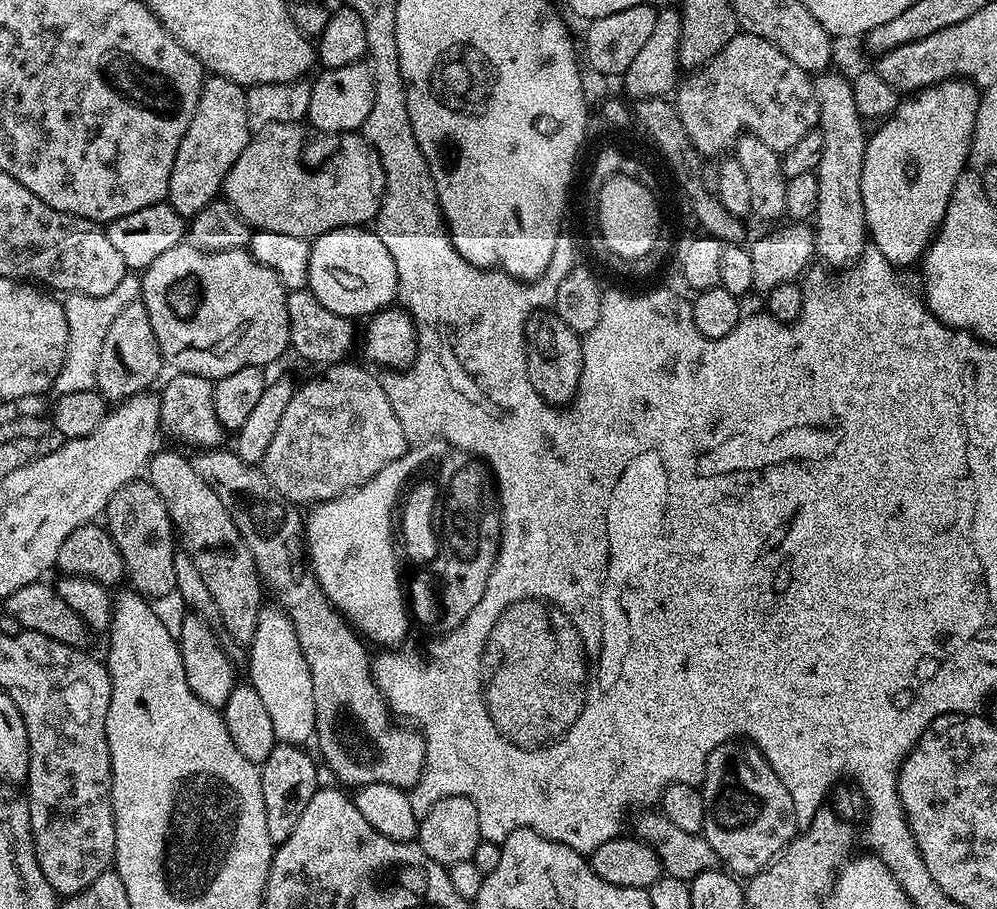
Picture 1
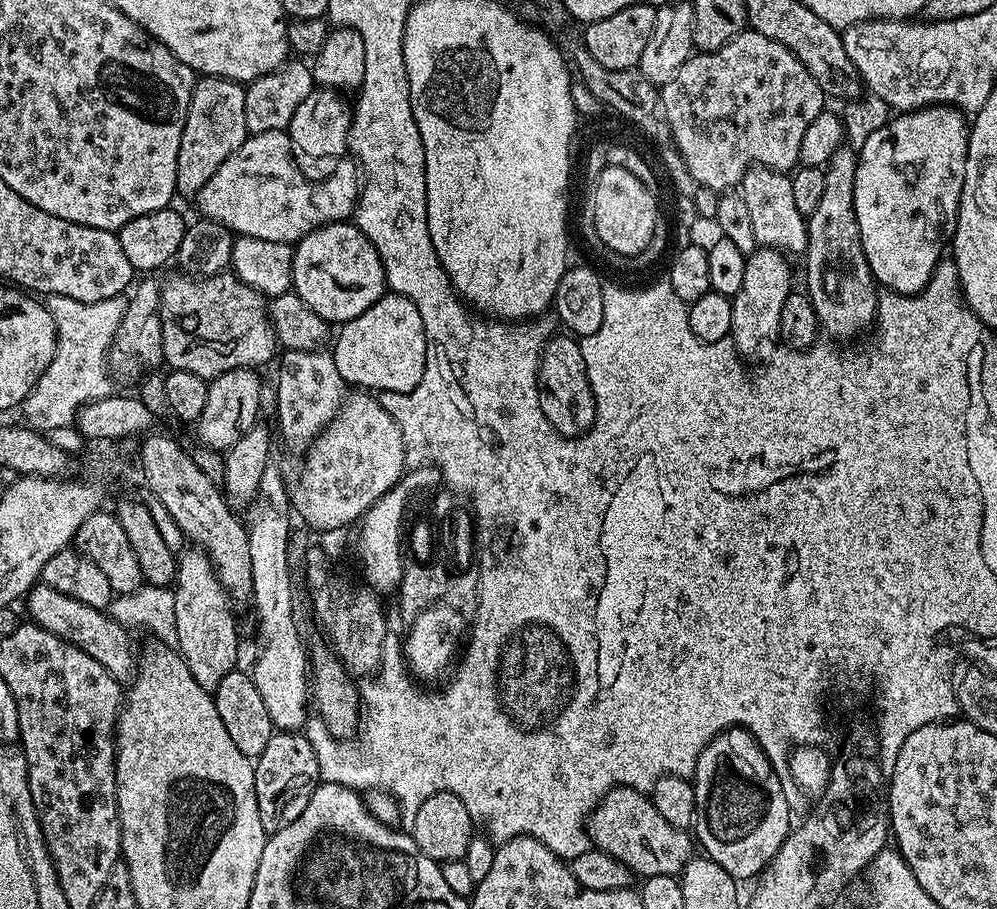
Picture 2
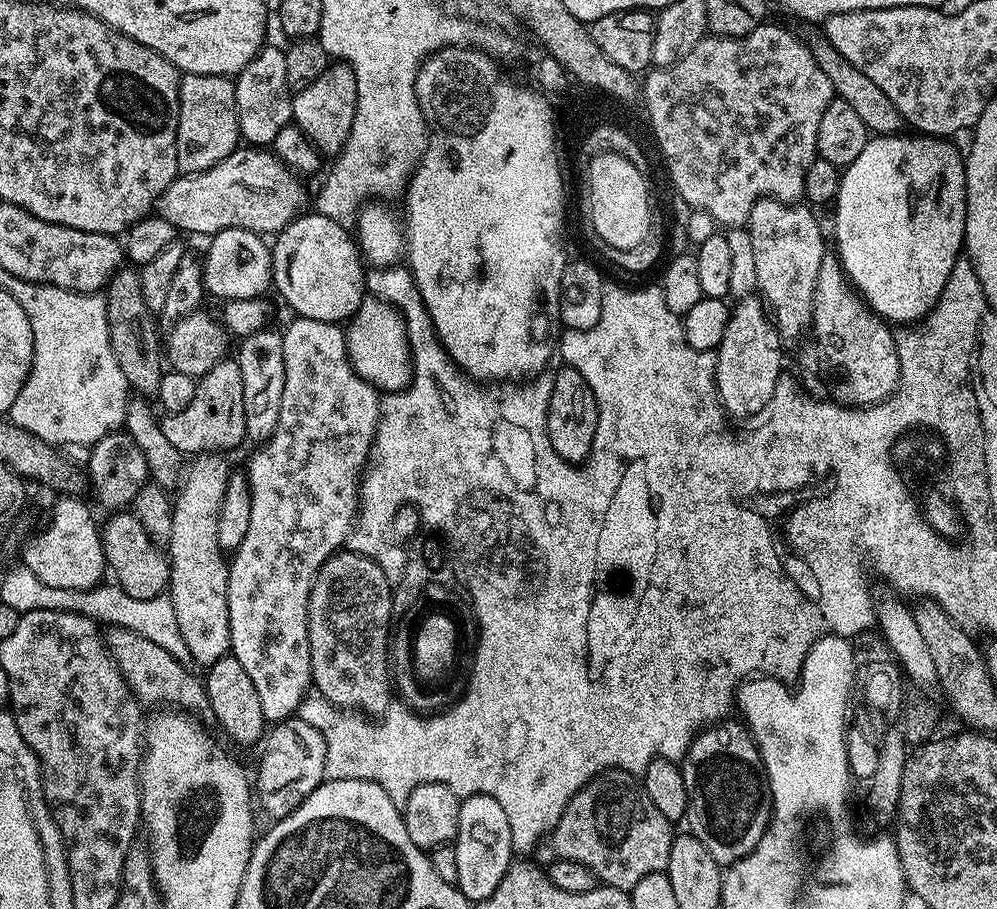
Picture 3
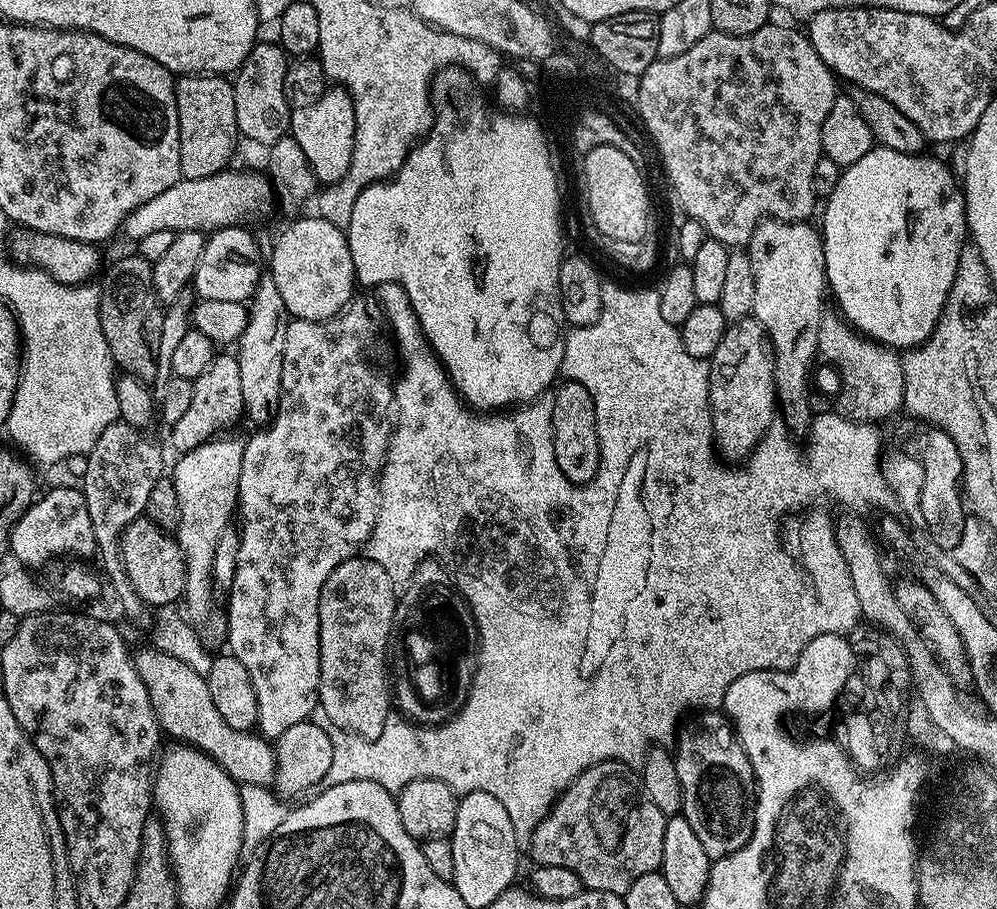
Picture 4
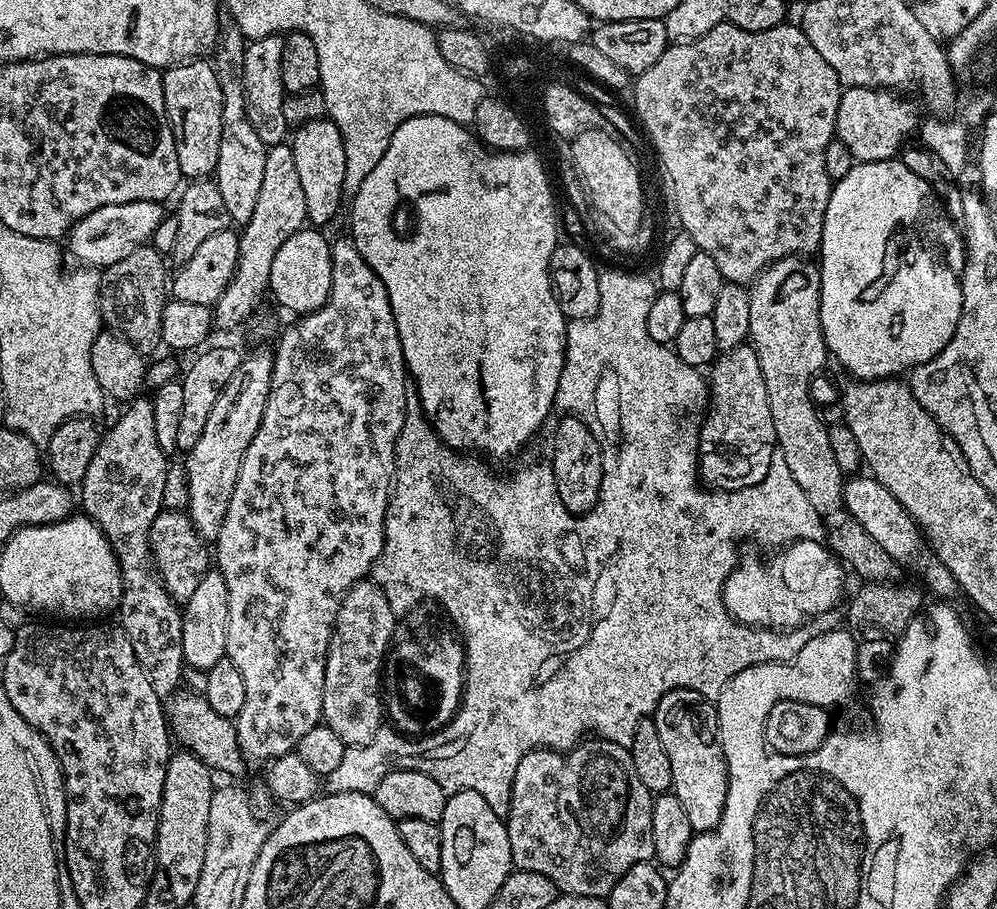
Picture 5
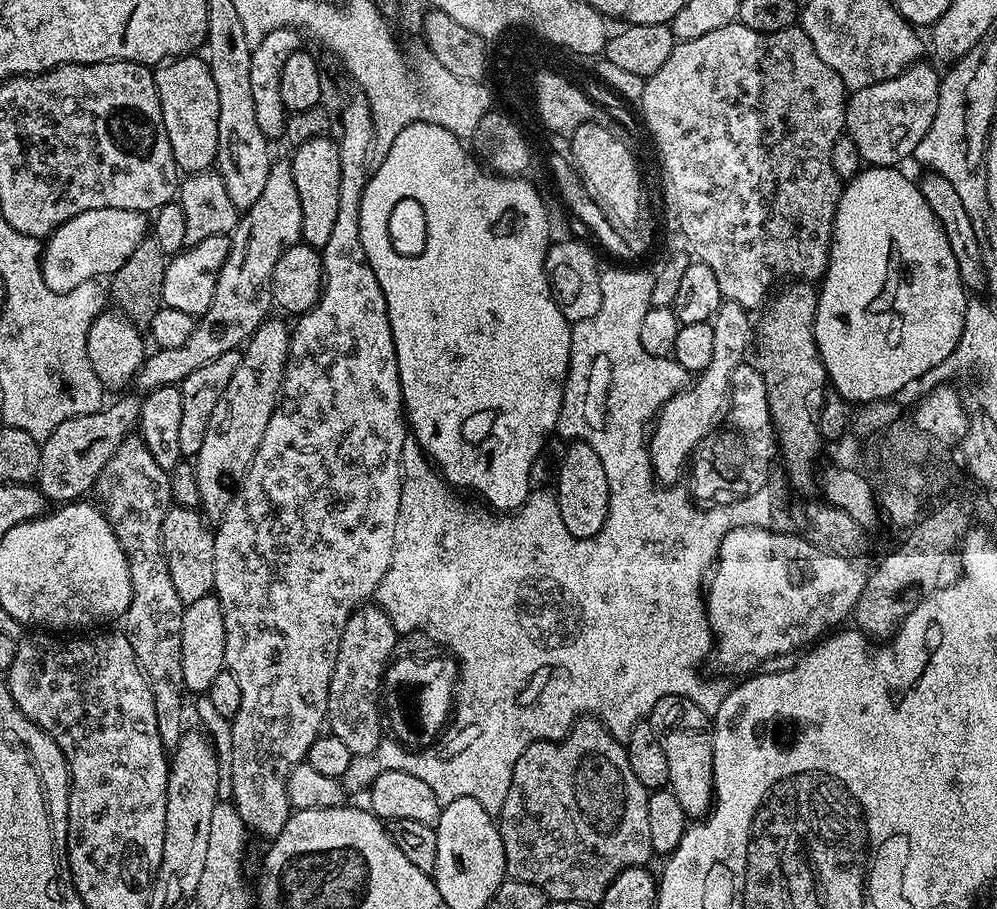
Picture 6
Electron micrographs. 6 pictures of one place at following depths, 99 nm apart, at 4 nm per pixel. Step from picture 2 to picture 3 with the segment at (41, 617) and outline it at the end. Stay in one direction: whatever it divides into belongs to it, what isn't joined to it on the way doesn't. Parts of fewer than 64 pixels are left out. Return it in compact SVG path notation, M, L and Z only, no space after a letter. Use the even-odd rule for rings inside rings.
M109 627L105 632L108 633L103 633L102 640L108 655L112 657L116 669L124 676L124 681L128 683L128 691L136 697L137 701L166 700L184 708L187 708L186 706L196 708L199 704L205 703L206 693L203 683L199 679L195 680L187 672L189 669L178 663L166 650L162 650L161 646L132 630Z

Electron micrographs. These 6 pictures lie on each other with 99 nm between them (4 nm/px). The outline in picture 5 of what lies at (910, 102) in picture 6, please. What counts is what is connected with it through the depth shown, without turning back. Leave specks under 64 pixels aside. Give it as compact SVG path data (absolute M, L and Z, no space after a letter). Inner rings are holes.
M845 87L840 94L836 111L835 139L852 155L853 161L869 164L893 159L901 151L900 143L907 138L916 120L906 105L895 100L886 90Z

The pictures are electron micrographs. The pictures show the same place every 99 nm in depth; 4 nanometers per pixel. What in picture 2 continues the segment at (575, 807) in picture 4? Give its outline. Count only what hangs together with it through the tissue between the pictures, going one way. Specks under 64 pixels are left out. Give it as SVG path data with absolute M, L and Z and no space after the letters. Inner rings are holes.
M611 788L600 799L599 806L592 811L586 827L588 839L595 847L614 858L623 860L628 865L628 869L640 878L649 876L679 877L680 871L688 865L694 855L693 837L683 828L670 826L670 822L666 822L666 818L662 818L662 814L658 814L658 810L654 810L651 799L636 788Z

